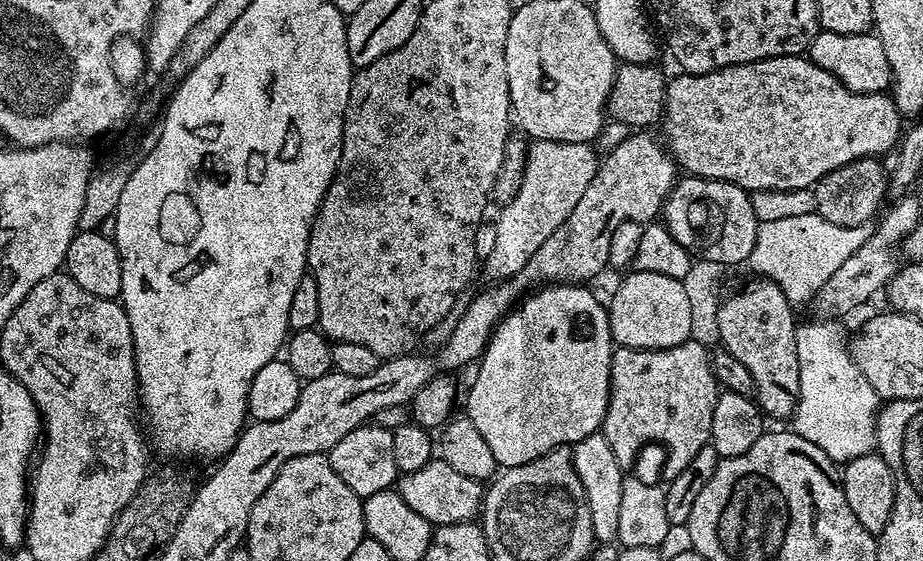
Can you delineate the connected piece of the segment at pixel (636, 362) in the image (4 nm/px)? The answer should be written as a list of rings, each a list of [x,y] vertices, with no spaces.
[[[689,338],[685,344],[658,350],[617,347],[612,354],[612,389],[608,394],[608,409],[604,415],[602,431],[620,467],[631,469],[631,464],[643,450],[644,444],[653,440],[656,444],[668,447],[663,479],[669,481],[678,478],[678,474],[686,470],[690,458],[694,458],[694,454],[698,454],[698,450],[702,450],[702,446],[706,446],[712,439],[712,419],[717,395],[718,385],[712,372],[709,349],[695,344],[695,339]]]

